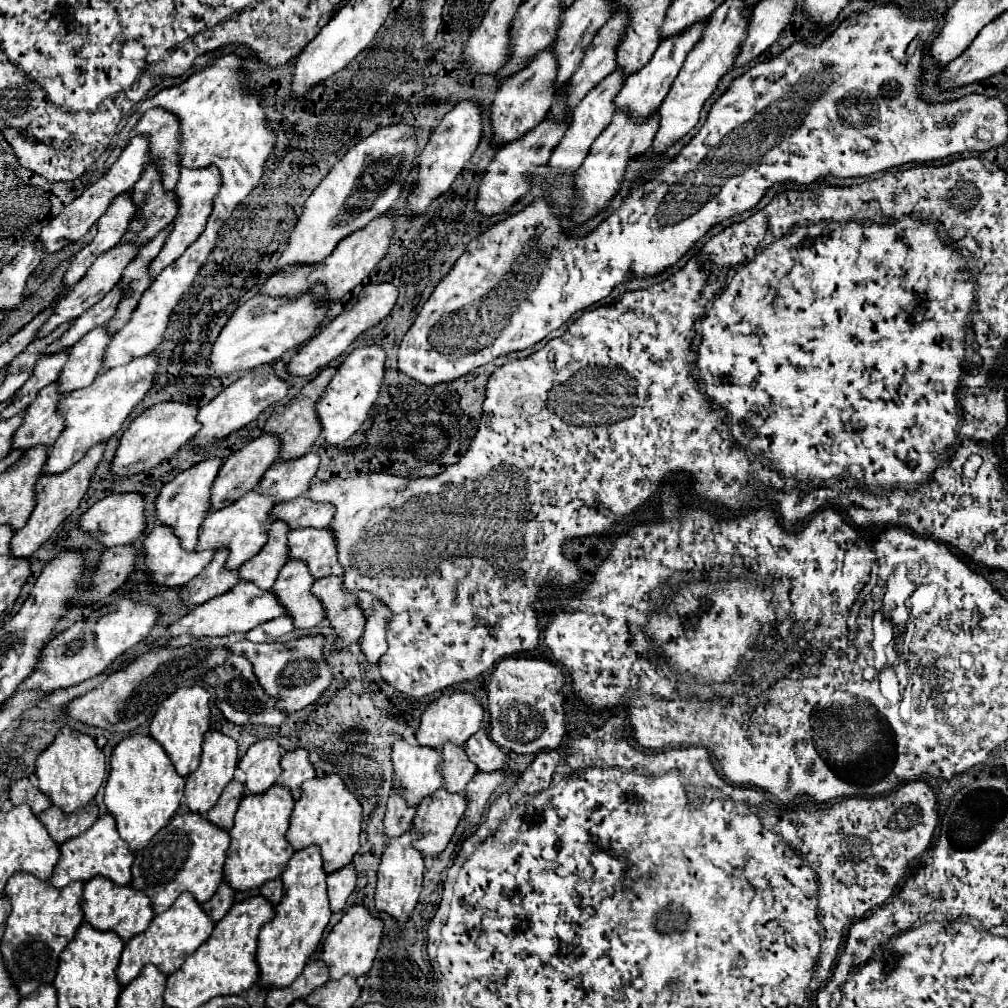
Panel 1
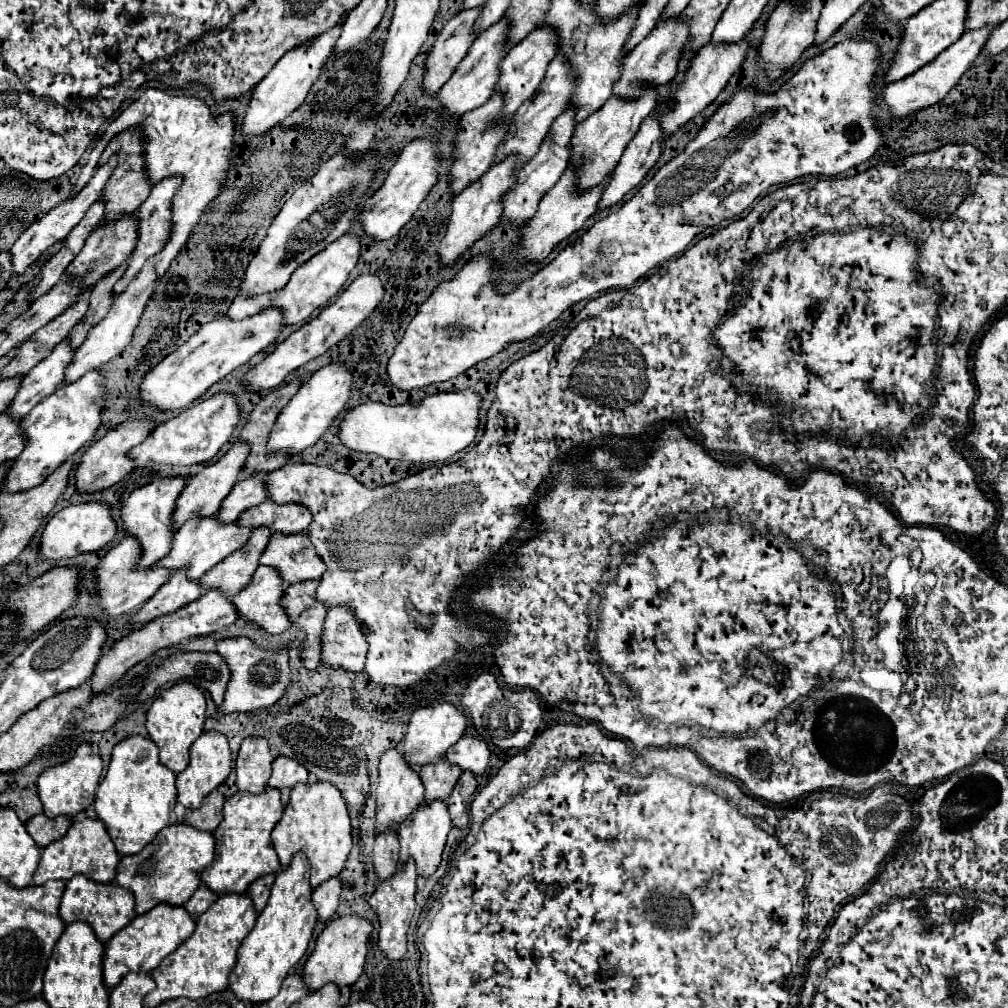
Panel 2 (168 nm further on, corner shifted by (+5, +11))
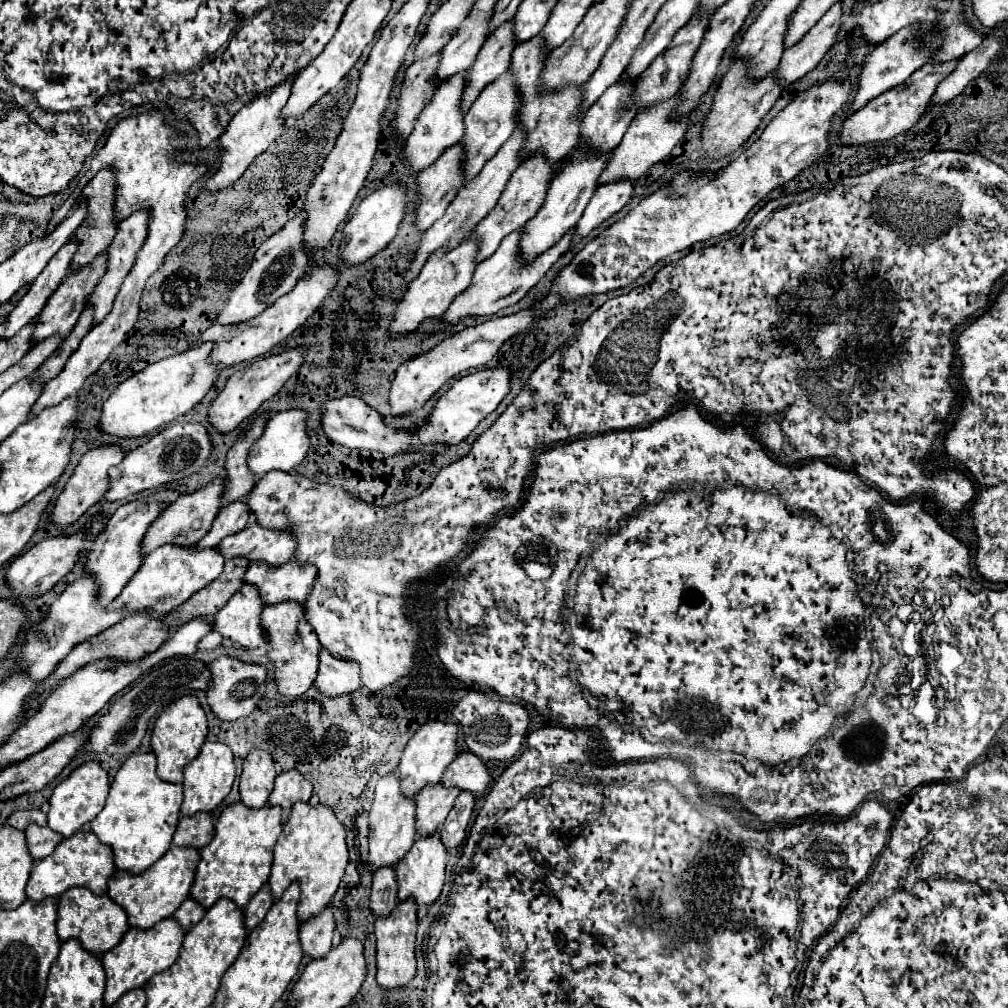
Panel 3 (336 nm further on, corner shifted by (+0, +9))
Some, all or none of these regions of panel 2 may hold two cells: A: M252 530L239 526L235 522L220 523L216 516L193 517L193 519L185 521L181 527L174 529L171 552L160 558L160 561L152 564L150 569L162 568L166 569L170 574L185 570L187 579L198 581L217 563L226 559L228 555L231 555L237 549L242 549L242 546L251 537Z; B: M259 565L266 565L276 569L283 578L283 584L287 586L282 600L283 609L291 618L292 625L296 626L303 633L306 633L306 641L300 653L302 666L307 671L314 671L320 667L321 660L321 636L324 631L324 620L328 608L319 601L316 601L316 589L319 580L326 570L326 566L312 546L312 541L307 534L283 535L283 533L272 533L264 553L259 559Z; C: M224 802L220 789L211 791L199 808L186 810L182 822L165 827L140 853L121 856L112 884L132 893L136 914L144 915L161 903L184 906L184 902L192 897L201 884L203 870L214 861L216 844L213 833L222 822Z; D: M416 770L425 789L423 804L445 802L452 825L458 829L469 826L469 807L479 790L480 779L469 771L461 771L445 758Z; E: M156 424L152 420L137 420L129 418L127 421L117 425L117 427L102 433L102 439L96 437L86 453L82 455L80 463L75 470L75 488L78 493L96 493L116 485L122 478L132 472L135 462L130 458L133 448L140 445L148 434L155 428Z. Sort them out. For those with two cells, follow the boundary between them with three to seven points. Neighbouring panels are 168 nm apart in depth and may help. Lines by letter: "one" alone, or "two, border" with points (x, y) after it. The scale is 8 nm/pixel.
A: one
B: two, border (318, 580), (304, 580), (287, 586)
C: two, border (181, 822), (199, 830), (206, 830), (212, 834)
D: two, border (463, 771), (457, 778), (445, 801)
E: one

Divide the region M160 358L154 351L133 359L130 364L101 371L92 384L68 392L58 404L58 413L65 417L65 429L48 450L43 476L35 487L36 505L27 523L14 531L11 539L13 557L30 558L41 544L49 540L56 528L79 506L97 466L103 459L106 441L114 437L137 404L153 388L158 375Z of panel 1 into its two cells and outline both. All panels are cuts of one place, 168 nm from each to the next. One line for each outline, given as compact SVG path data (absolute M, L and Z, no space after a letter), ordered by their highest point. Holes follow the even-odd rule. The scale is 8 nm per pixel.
M154 351L147 356L133 359L130 364L116 366L101 371L92 384L68 392L58 404L58 413L65 417L65 429L48 450L43 474L59 473L68 470L79 462L85 453L99 442L114 437L137 404L140 404L153 388L158 375L160 358Z
M105 442L95 444L85 453L85 456L73 464L68 470L59 473L44 474L41 479L37 480L35 487L36 491L36 505L33 513L27 523L19 530L14 531L13 539L11 539L11 554L13 557L30 558L33 553L39 549L41 544L49 540L56 528L69 516L73 510L79 506L79 502L84 498L89 483L97 466L99 466L103 459L105 452Z

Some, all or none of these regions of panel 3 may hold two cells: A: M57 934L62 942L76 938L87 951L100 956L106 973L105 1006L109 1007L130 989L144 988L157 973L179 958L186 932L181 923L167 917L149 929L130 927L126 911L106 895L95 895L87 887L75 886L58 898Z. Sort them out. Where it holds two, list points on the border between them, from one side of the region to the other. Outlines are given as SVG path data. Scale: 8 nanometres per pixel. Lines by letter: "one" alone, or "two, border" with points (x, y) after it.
A: two, border (130, 927), (114, 946), (100, 956)

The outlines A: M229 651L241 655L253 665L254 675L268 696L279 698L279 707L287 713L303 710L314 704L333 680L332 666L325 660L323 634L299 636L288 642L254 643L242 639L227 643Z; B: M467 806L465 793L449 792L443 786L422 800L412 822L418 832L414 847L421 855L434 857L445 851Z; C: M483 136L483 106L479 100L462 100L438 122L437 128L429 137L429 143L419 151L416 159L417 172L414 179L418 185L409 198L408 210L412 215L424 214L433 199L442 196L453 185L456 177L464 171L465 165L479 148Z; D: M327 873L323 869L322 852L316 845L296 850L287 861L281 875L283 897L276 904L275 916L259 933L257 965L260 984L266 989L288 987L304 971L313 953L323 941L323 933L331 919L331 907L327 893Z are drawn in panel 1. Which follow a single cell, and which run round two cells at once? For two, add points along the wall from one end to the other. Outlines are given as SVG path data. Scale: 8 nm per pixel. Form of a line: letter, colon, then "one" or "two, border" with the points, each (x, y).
A: one
B: one
C: one
D: one

